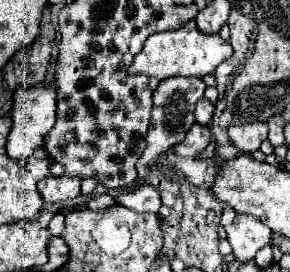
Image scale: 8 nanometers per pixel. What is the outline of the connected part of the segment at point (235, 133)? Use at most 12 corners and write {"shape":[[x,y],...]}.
{"shape":[[266,123],[228,129],[230,141],[252,153],[268,137]]}

